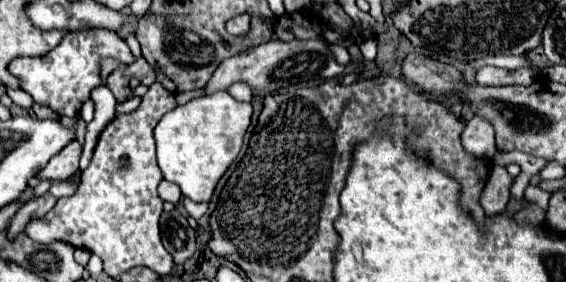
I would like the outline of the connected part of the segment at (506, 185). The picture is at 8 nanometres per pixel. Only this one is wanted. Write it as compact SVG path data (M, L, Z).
M494 165L486 181L486 187L482 189L480 195L480 205L484 207L486 215L490 217L500 215L506 209L510 197L510 185L512 185L512 177L506 173L506 169Z

